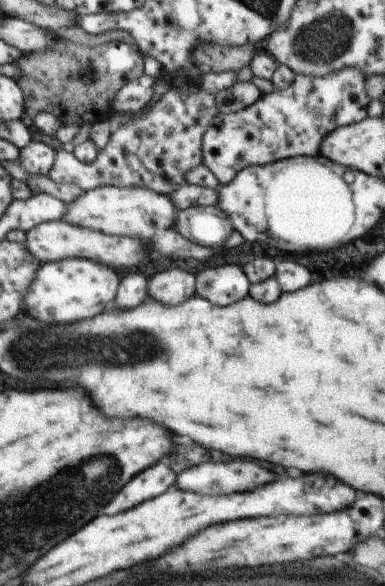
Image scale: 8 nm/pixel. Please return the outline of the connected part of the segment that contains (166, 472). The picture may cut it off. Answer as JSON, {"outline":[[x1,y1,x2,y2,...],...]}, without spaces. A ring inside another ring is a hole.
{"outline":[[156,463,154,467,136,475,132,479,132,483,128,481,126,487,104,507,104,513,116,515,126,509,132,509,143,501,163,494,168,487,174,485,174,481,177,481,174,471,170,467,166,467,164,463]]}

